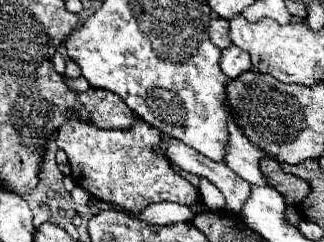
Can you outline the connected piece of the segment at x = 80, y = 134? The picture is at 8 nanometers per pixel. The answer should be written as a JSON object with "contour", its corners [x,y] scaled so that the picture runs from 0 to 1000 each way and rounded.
{"contour":[[[216,492],[204,517],[179,533],[173,591],[185,616],[210,616],[219,727],[290,818],[352,847],[401,880],[432,880],[463,839],[537,831],[580,847],[599,880],[642,872],[642,855],[605,855],[617,798],[593,773],[537,690],[519,674],[512,640],[481,624],[481,599],[506,591],[506,558],[481,541],[481,525],[457,525],[444,492],[414,500],[395,533],[296,533],[284,508],[253,508],[241,492]]]}

